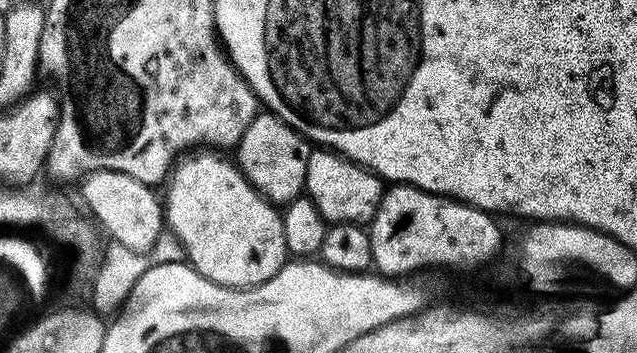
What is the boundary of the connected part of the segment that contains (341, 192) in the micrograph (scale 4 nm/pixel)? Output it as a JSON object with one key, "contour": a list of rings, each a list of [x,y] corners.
{"contour":[[[316,147],[308,154],[306,163],[306,195],[322,211],[325,221],[354,223],[367,226],[378,211],[378,203],[384,197],[385,182],[370,169],[358,165],[340,153],[334,153],[327,147]]]}

